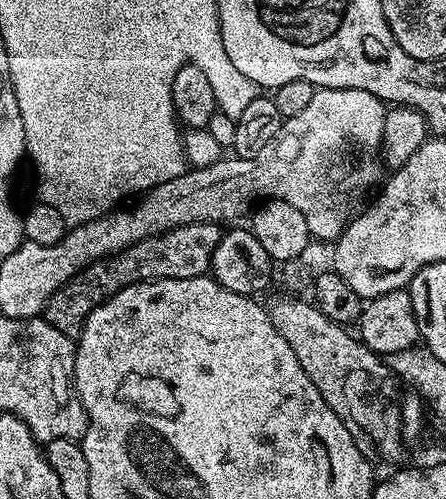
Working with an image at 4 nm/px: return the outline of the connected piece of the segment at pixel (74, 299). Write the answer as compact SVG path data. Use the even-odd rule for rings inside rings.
M200 222L190 226L180 226L155 237L144 238L117 254L105 257L82 272L75 274L66 285L60 286L47 299L44 320L56 331L77 338L82 332L82 324L95 307L104 303L112 295L124 291L124 287L138 285L141 281L160 279L188 279L210 273L210 260L216 247L222 242L223 230L212 222Z

